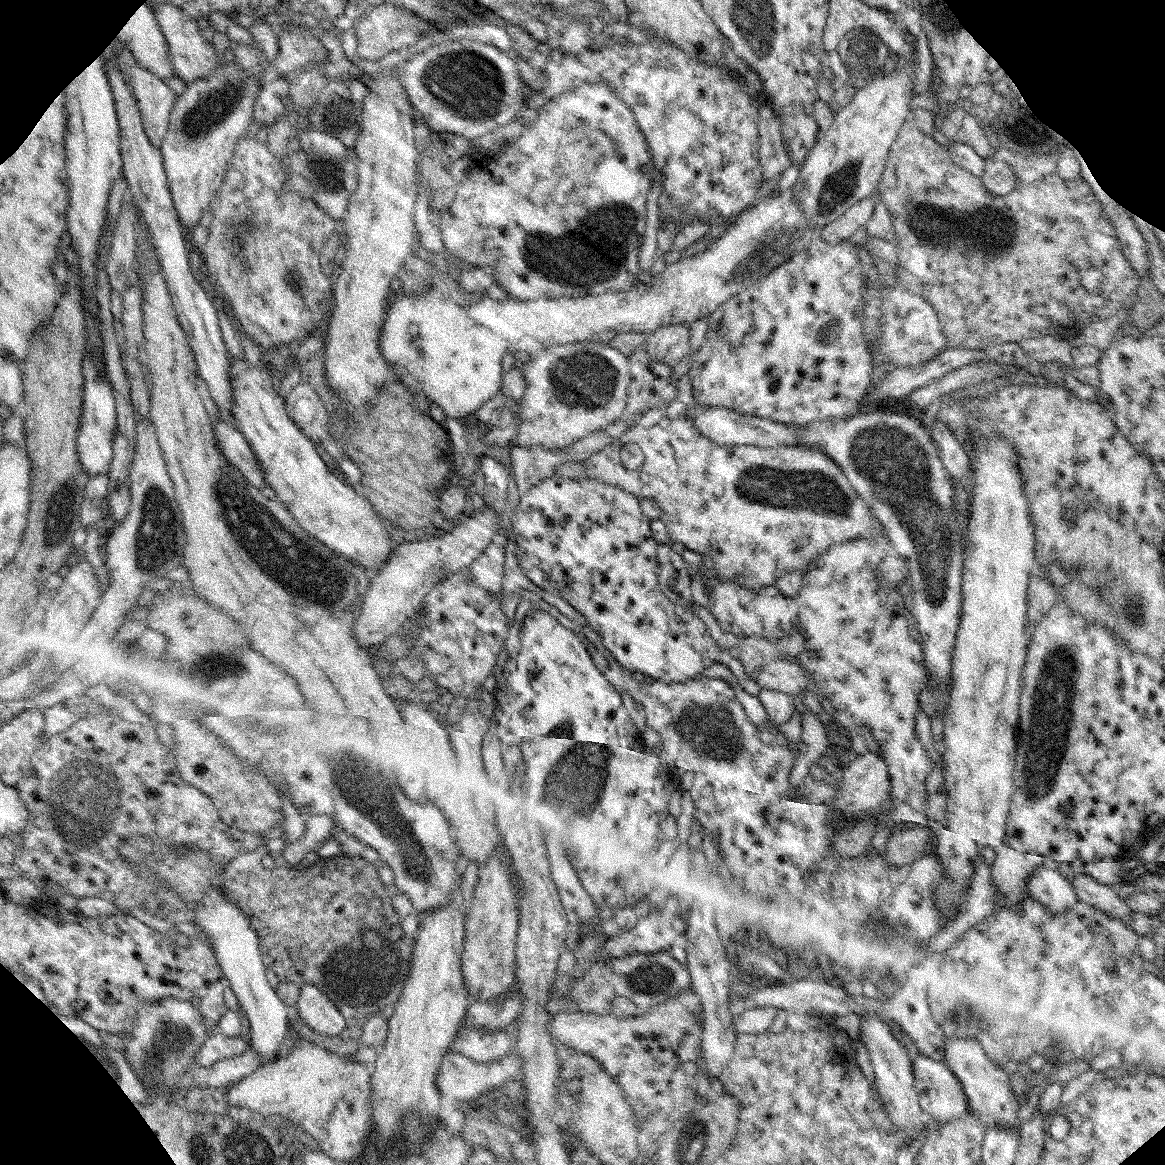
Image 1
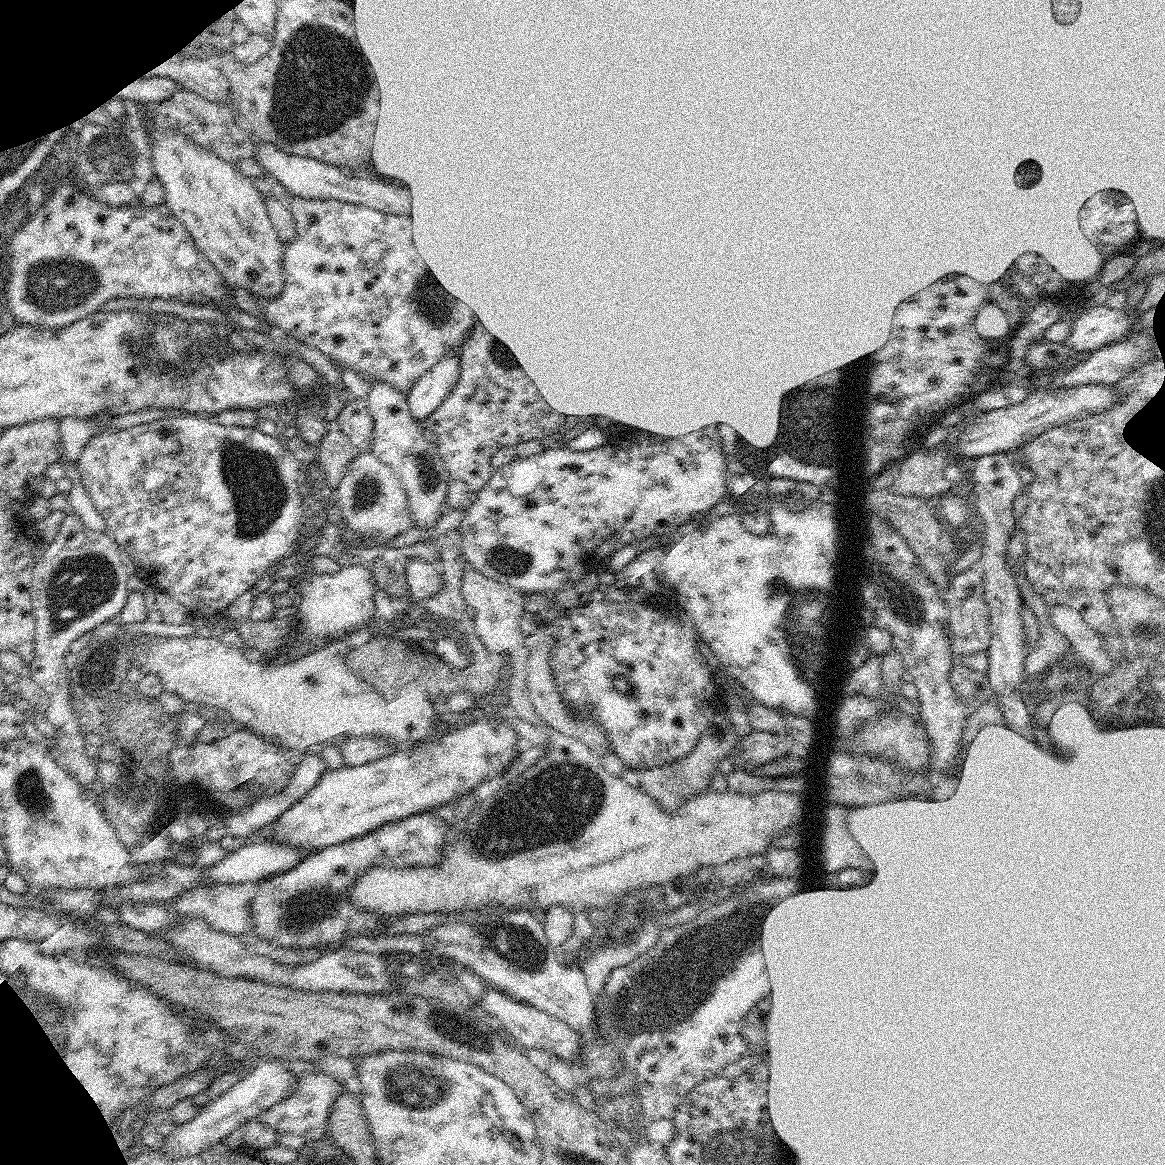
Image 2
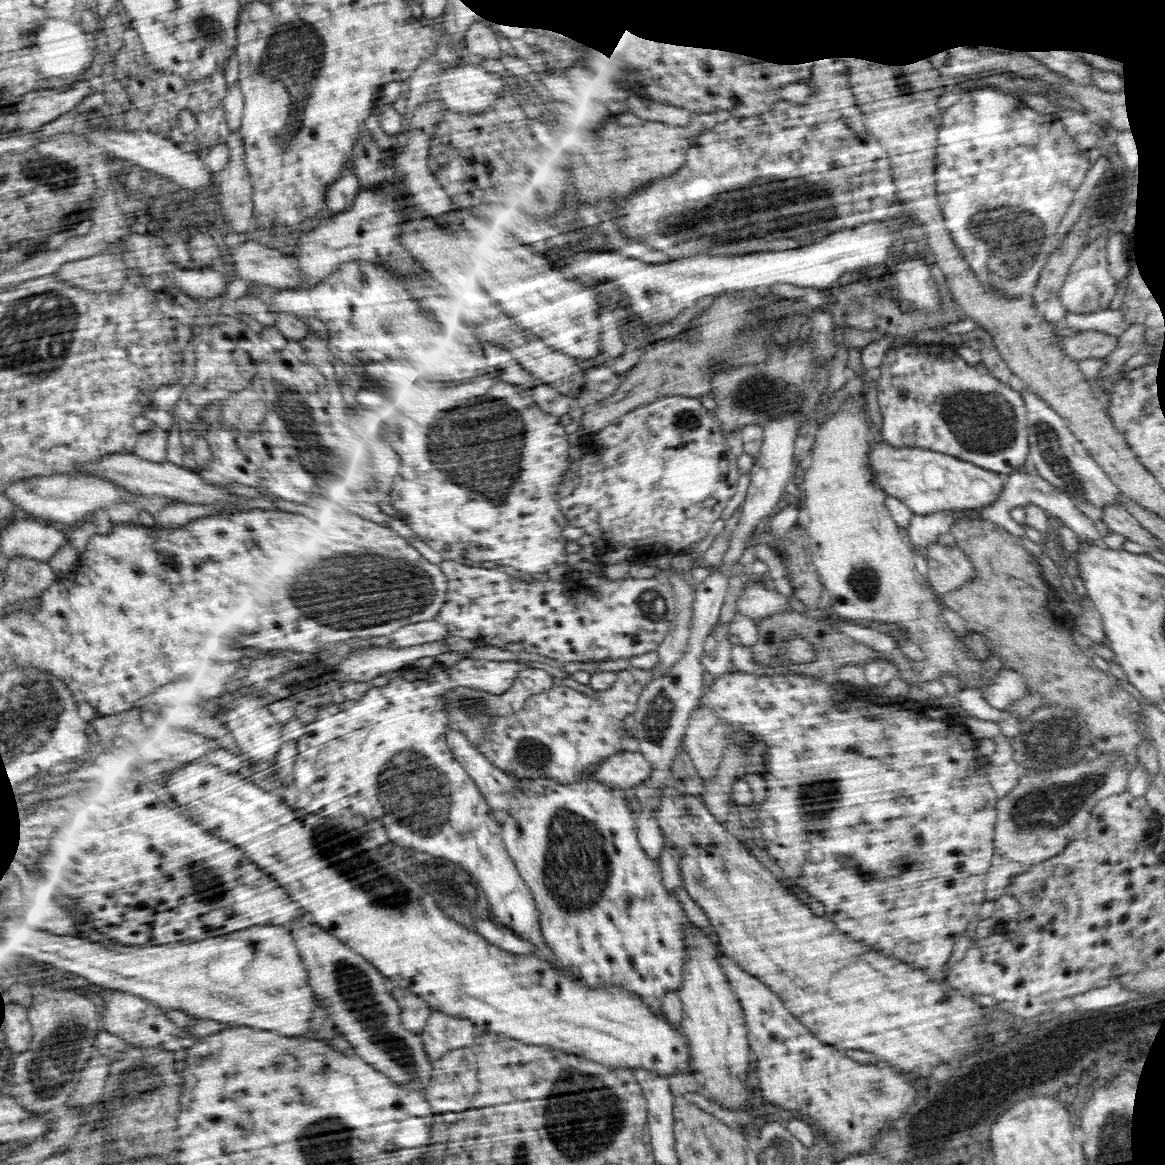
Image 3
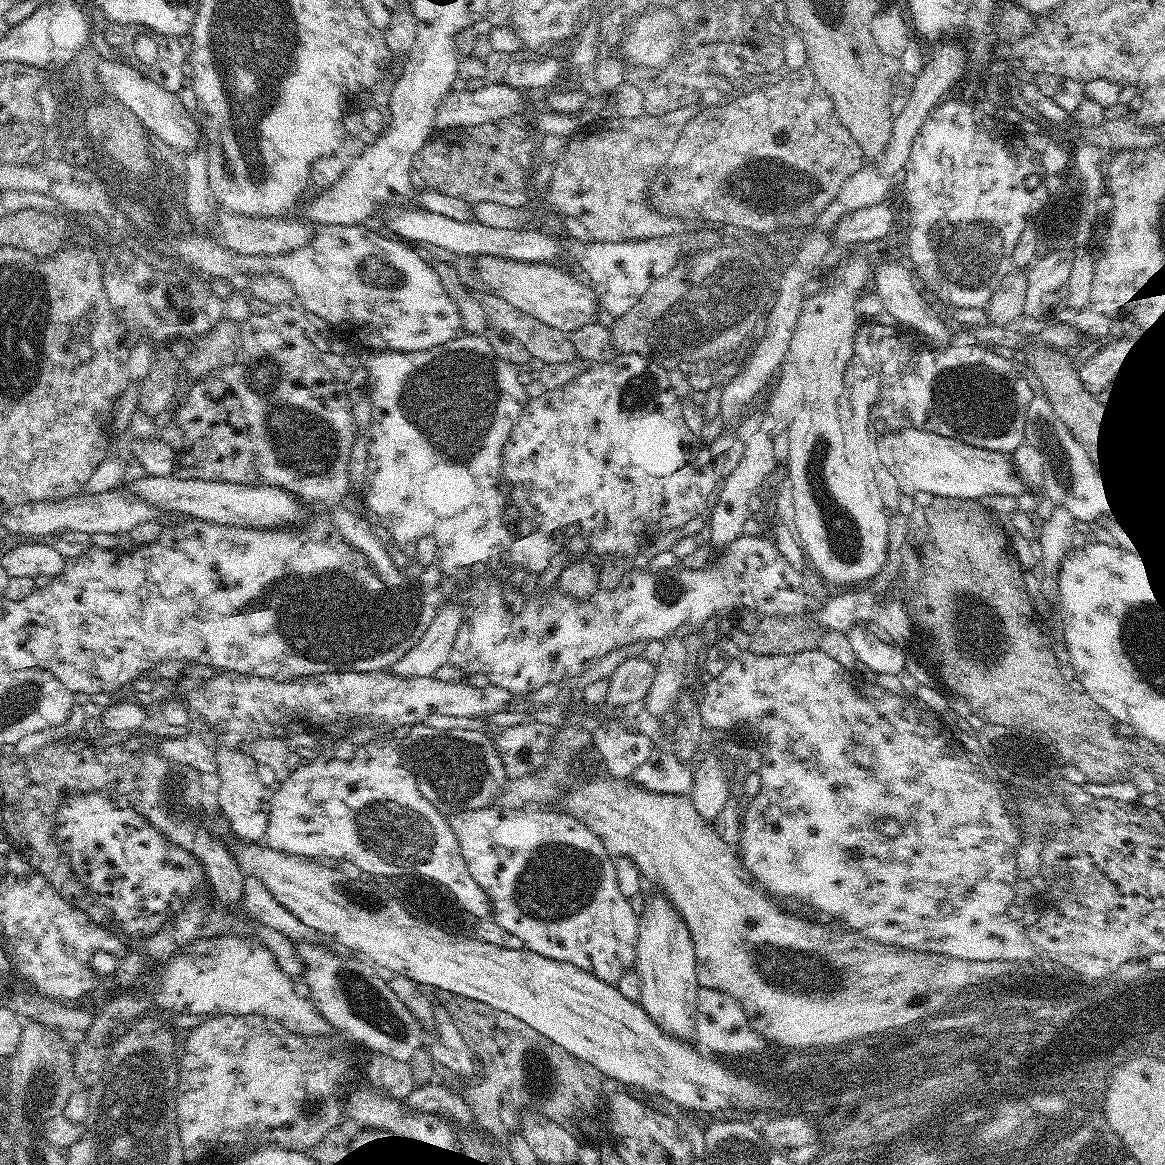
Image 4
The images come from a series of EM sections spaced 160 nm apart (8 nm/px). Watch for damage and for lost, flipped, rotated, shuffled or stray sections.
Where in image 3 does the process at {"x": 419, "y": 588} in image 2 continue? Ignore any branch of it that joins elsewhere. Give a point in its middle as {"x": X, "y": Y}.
{"x": 717, "y": 650}

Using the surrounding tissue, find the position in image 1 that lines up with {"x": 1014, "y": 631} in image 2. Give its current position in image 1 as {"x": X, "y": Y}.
{"x": 659, "y": 1032}

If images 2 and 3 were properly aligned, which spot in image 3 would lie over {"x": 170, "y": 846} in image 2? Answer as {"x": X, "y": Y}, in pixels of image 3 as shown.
{"x": 1060, "y": 536}

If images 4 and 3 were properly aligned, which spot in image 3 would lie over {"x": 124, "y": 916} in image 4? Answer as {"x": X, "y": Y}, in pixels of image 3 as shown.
{"x": 138, "y": 917}

